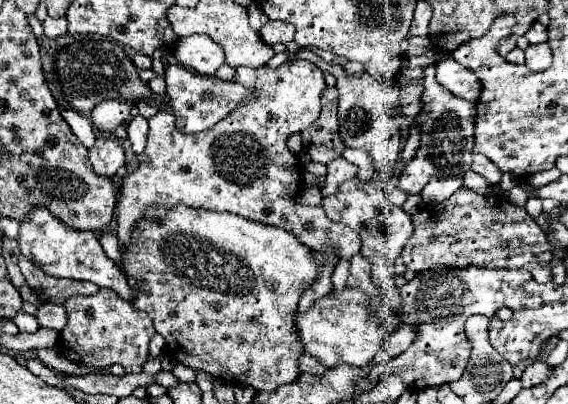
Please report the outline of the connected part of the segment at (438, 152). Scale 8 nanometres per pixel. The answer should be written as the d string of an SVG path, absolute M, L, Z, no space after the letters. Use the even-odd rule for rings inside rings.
M435 65L427 67L425 71L425 103L423 109L429 113L419 113L417 117L423 117L421 125L421 145L417 149L417 157L413 157L401 177L399 177L399 189L415 195L421 193L421 189L427 185L431 177L451 177L451 175L463 175L471 169L471 147L473 147L473 123L475 123L475 103L455 99L453 95L447 95L443 87L435 81Z

